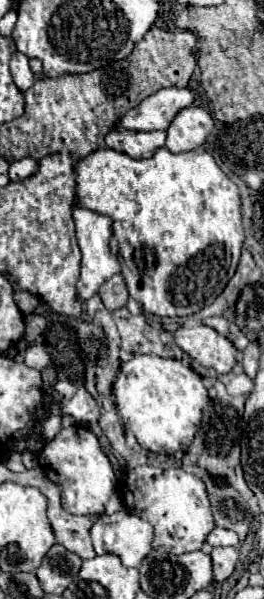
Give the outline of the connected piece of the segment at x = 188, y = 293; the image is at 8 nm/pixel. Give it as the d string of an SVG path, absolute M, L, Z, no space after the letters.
M160 147L150 159L132 159L130 155L114 149L100 149L76 163L76 197L80 207L112 219L112 241L118 243L118 249L154 250L154 259L142 257L136 267L128 267L128 261L118 255L128 293L144 307L146 313L158 317L166 317L166 313L192 315L220 295L230 281L228 269L232 261L238 261L236 257L240 257L244 243L242 203L236 183L222 173L210 153L170 153L166 147Z

